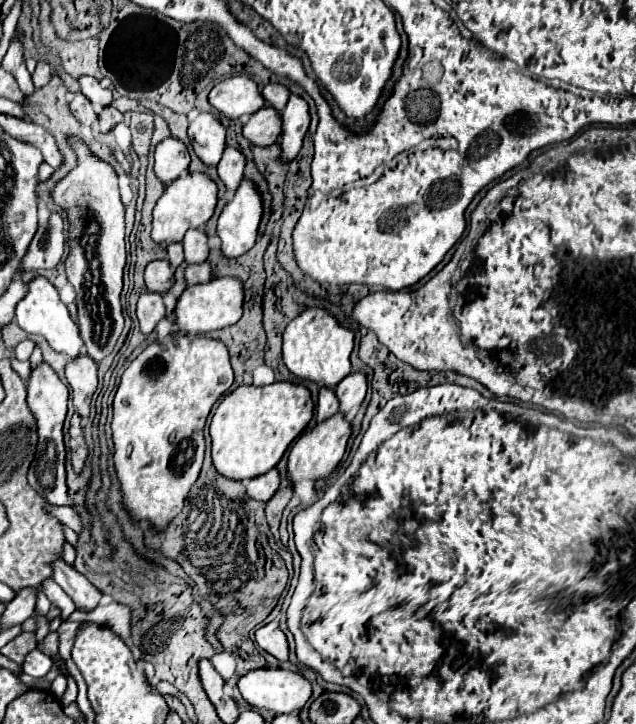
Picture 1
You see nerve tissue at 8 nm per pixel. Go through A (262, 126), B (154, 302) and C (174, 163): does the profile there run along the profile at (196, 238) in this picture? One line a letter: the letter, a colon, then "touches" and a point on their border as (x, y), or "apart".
A: apart
B: apart
C: apart

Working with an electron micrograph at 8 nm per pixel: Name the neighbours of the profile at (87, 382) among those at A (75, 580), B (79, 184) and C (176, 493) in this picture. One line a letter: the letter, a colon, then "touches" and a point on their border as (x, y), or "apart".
A: apart
B: touches (91, 357)
C: apart

